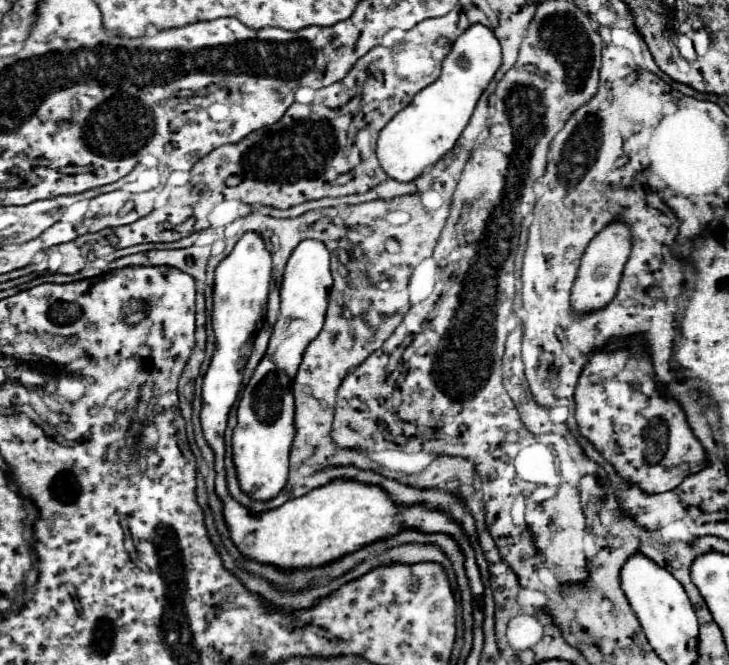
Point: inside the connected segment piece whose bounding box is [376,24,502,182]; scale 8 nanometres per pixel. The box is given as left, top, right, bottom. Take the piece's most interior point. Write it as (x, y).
(417, 137)

